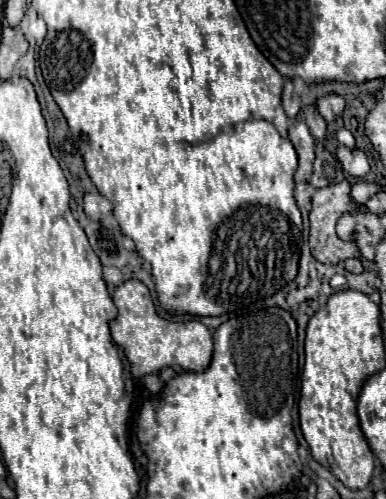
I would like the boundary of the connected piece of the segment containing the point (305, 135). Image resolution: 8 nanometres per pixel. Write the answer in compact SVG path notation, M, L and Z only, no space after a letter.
M298 120L290 126L288 130L288 136L296 148L296 154L298 154L298 170L294 174L294 180L296 182L310 182L310 176L312 176L312 162L314 162L314 146L316 146L316 140L314 136L310 134L306 122Z

